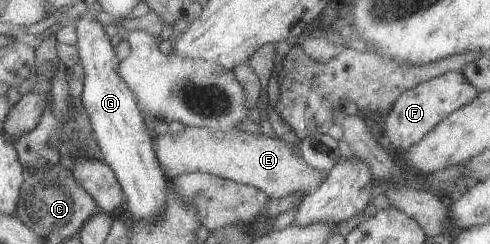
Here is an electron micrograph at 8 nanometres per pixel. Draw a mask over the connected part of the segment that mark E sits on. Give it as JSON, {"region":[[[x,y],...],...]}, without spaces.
{"region":[[[185,126],[177,133],[152,133],[152,149],[163,176],[173,178],[181,173],[202,172],[239,184],[251,185],[263,191],[270,199],[291,193],[312,192],[321,184],[326,173],[317,171],[301,159],[297,146],[286,144],[278,138],[271,139],[260,132],[249,134],[240,131],[216,131],[208,128]]]}

